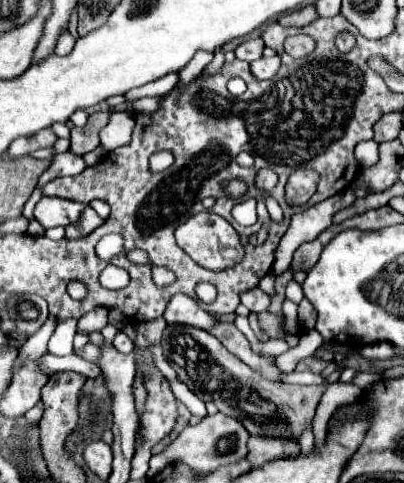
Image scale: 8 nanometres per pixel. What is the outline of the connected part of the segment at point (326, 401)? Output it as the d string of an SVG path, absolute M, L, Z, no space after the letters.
M336 382L324 392L313 420L313 434L316 444L325 440L328 421L337 409L343 404L354 404L361 397L362 390L353 384Z

